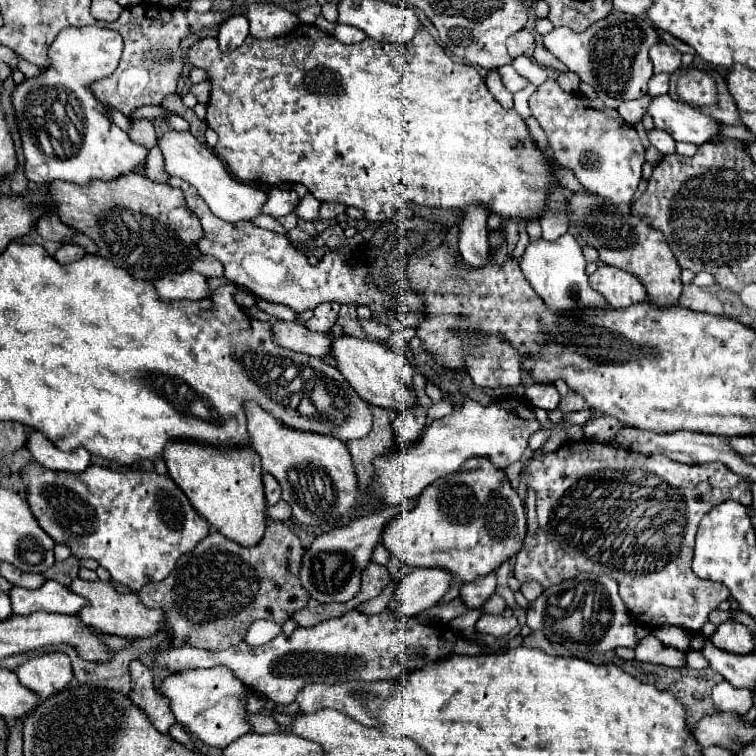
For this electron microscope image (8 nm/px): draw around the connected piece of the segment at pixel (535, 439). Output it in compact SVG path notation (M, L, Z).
M538 430L538 432L530 438L528 448L530 448L532 452L536 452L536 450L540 450L540 448L546 444L548 438L550 438L550 430Z

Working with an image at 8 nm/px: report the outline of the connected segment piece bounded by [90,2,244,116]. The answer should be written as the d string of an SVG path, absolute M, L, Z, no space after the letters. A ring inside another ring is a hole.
M136 4L124 8L118 18L118 32L124 36L124 56L120 58L118 68L112 76L106 78L104 86L100 82L90 84L90 90L100 102L108 102L118 108L124 116L130 116L136 108L148 104L162 104L168 94L176 92L178 78L186 64L186 54L180 48L180 42L190 34L204 28L216 28L226 18L244 14L244 6L230 6L226 12L194 12L182 8L166 8L162 4Z

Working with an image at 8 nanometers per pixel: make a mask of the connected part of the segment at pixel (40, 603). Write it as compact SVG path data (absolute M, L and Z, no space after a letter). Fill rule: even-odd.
M48 580L42 588L36 590L26 590L26 588L12 588L10 590L12 598L12 610L14 614L20 616L30 616L34 612L62 612L62 614L78 614L86 602L86 598L74 594L66 586Z

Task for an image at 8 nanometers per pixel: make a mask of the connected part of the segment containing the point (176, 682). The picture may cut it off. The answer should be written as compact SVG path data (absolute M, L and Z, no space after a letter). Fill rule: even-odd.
M226 666L178 672L162 682L160 694L170 700L174 718L210 746L226 748L240 736L252 732L252 726L248 724L248 718L246 718L248 688Z

